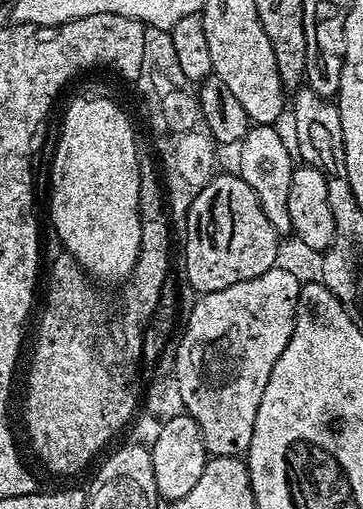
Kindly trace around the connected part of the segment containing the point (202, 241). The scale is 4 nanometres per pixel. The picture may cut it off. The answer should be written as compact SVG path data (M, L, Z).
M219 173L196 196L192 208L186 212L186 276L199 295L208 292L220 292L220 288L232 288L232 284L240 284L240 280L252 280L252 276L260 276L268 272L279 261L278 242L280 235L268 224L268 216L260 208L260 200L256 200L256 192L244 184L237 174Z

